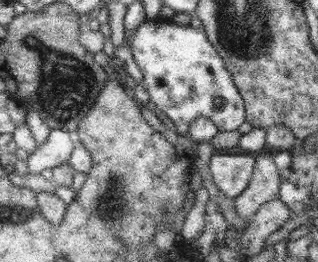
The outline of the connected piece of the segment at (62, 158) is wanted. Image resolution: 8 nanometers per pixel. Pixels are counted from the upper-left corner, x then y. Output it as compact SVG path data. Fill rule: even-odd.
M64 129L52 131L49 142L39 146L39 150L27 160L30 173L42 174L46 168L55 169L68 164L75 152L77 136Z

